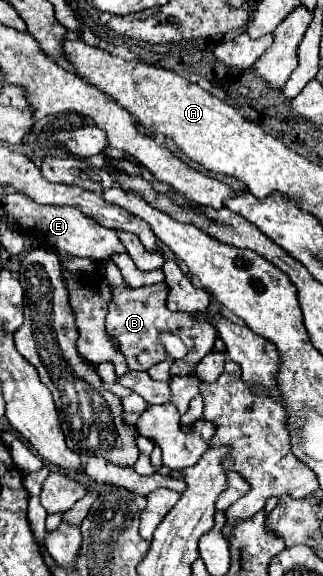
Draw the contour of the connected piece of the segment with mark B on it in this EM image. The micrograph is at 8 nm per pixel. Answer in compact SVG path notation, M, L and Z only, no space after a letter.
M103 262L103 274L107 276L109 284L113 286L113 304L109 306L107 312L107 334L113 336L121 348L121 352L127 358L129 370L139 372L139 370L149 370L157 362L157 334L159 332L171 332L177 334L185 346L187 346L187 356L183 360L175 360L171 364L171 376L185 376L193 372L193 366L213 350L213 342L217 338L217 330L213 322L201 314L201 312L171 312L165 306L167 298L167 284L151 284L151 286L141 286L141 288L127 288L123 286L119 270L113 266L113 262Z

